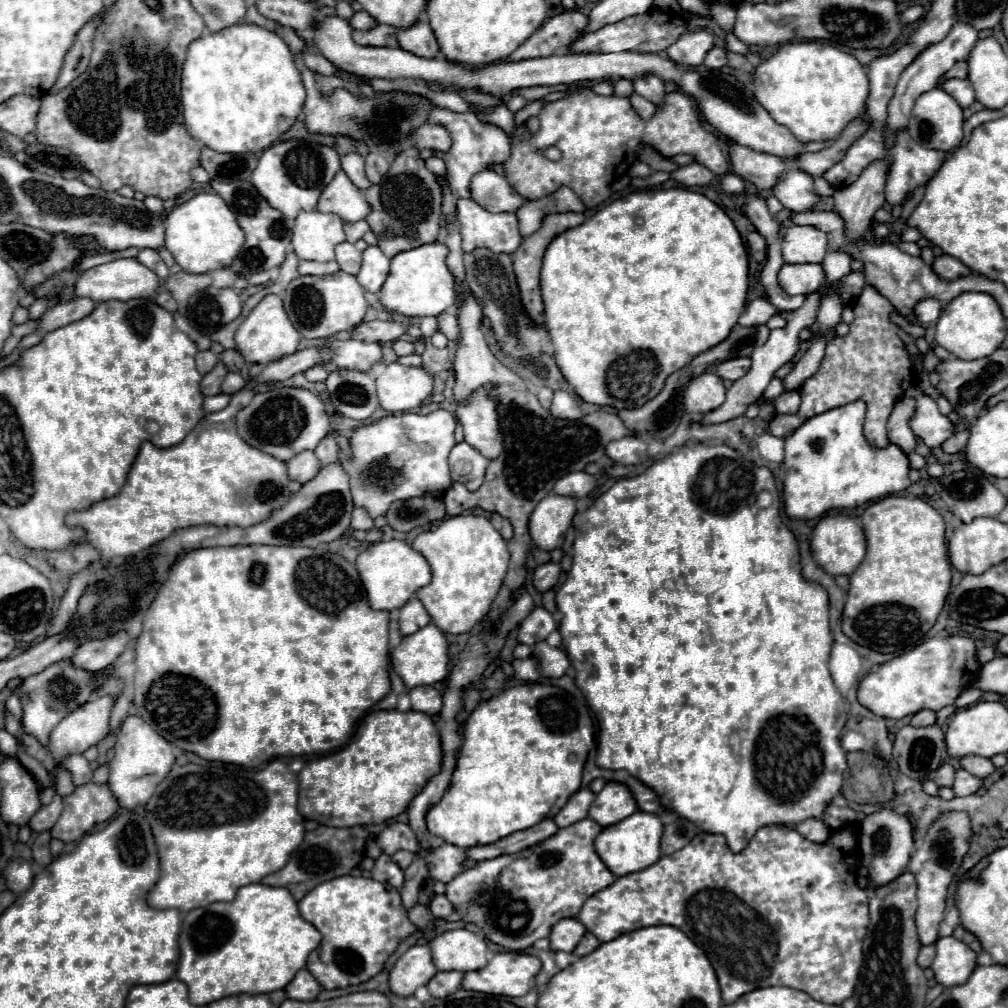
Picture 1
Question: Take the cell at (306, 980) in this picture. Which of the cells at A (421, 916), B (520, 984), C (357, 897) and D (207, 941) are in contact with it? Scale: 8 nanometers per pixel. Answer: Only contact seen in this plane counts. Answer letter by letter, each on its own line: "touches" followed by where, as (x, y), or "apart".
A: apart
B: apart
C: touches (314, 977)
D: touches (292, 979)

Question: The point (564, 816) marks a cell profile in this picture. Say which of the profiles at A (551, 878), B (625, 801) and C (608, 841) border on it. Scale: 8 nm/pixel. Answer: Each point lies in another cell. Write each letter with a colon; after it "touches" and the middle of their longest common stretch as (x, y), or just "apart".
A: touches (574, 823)
B: touches (590, 805)
C: apart

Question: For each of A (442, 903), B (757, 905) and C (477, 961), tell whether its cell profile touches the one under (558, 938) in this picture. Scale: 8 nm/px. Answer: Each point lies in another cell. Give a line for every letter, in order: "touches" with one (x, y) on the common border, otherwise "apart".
A: apart
B: touches (581, 923)
C: apart

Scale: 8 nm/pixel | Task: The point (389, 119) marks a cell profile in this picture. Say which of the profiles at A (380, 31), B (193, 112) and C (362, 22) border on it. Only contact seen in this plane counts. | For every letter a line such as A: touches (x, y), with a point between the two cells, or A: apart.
A: apart
B: touches (302, 109)
C: apart

